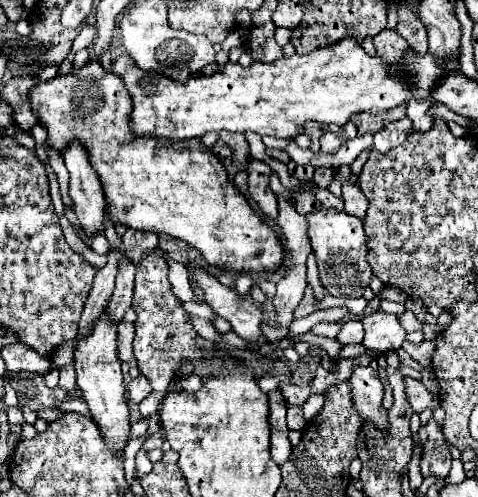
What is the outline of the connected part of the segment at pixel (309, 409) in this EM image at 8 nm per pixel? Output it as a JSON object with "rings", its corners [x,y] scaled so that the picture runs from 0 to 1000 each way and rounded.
{"rings":[[[682,793],[651,795],[632,815],[634,837],[642,849],[649,849],[653,841],[659,841],[669,831],[680,803]]]}

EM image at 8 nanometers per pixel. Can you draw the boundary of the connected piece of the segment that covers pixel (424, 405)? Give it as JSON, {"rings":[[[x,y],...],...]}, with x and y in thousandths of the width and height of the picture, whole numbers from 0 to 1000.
{"rings":[[[860,759],[851,763],[849,793],[866,829],[881,831],[889,823],[908,827],[921,817],[918,799],[897,789],[881,767]]]}

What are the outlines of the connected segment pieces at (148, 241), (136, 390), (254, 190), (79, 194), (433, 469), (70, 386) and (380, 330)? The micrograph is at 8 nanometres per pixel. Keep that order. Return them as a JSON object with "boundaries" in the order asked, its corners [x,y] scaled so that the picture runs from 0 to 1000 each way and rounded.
{"boundaries":[[[[268,459],[264,471],[255,475],[255,507],[276,523],[276,527],[293,527],[310,507],[331,499],[331,471],[318,467],[293,467],[293,463],[276,463]]],[[[272,765],[272,773],[268,773],[268,805],[276,809],[276,813],[289,813],[289,809],[297,809],[310,793],[318,789],[318,781],[305,773],[305,765]]],[[[519,318],[515,326],[515,346],[519,346],[519,382],[523,394],[540,406],[544,423],[569,439],[577,439],[582,431],[582,406],[577,406],[577,390],[565,378],[565,354],[569,354],[569,338],[536,318]]],[[[151,286],[142,302],[134,302],[130,322],[146,346],[146,398],[151,419],[184,471],[213,467],[213,427],[218,427],[218,386],[209,374],[209,358],[201,358],[201,342],[184,326],[184,302],[167,294],[167,286]]],[[[900,841],[895,853],[887,853],[874,865],[879,889],[887,897],[887,922],[879,930],[883,938],[883,958],[912,958],[912,962],[933,962],[941,950],[941,905],[937,905],[937,889],[929,881],[925,857]]],[[[132,736],[123,740],[121,777],[134,785],[155,785],[159,781],[159,753],[155,753],[155,736]]],[[[782,628],[770,636],[757,636],[757,652],[766,668],[757,692],[778,708],[803,712],[812,704],[833,704],[849,684],[849,664],[837,656],[824,632]]]]}

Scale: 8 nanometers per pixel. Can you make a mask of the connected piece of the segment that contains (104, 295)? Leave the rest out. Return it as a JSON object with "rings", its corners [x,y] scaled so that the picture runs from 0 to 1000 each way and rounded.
{"rings":[[[226,507],[226,527],[218,539],[209,539],[197,555],[197,575],[184,592],[184,604],[176,612],[176,628],[167,640],[167,664],[163,676],[176,676],[188,668],[201,640],[218,628],[218,616],[226,612],[234,588],[238,588],[238,559],[243,559],[243,535],[247,535],[247,507]]]}

